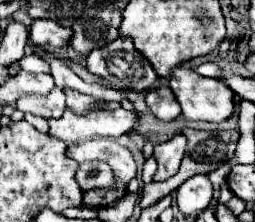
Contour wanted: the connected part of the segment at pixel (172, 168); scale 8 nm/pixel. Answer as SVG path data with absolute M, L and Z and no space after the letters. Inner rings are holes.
M183 135L171 137L169 141L155 145L153 153L159 163L159 169L155 173L155 181L165 181L171 175L175 175L185 151L187 151L187 137L183 137Z

